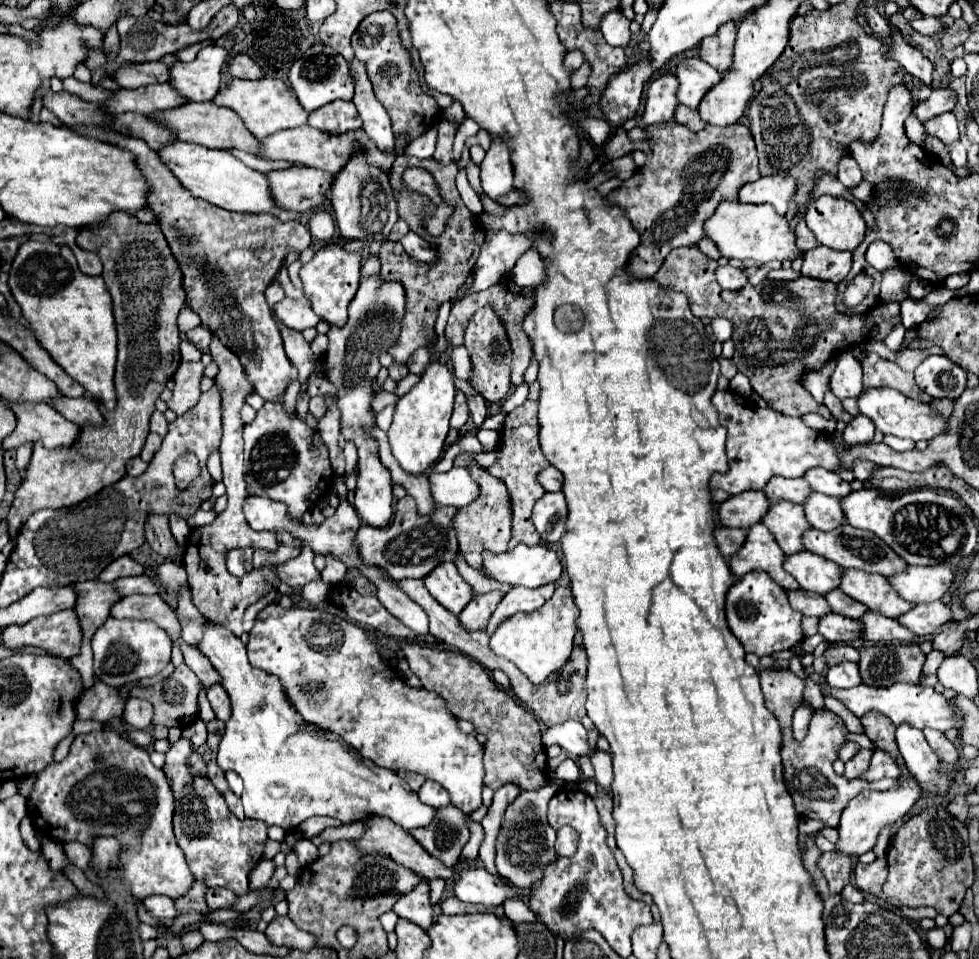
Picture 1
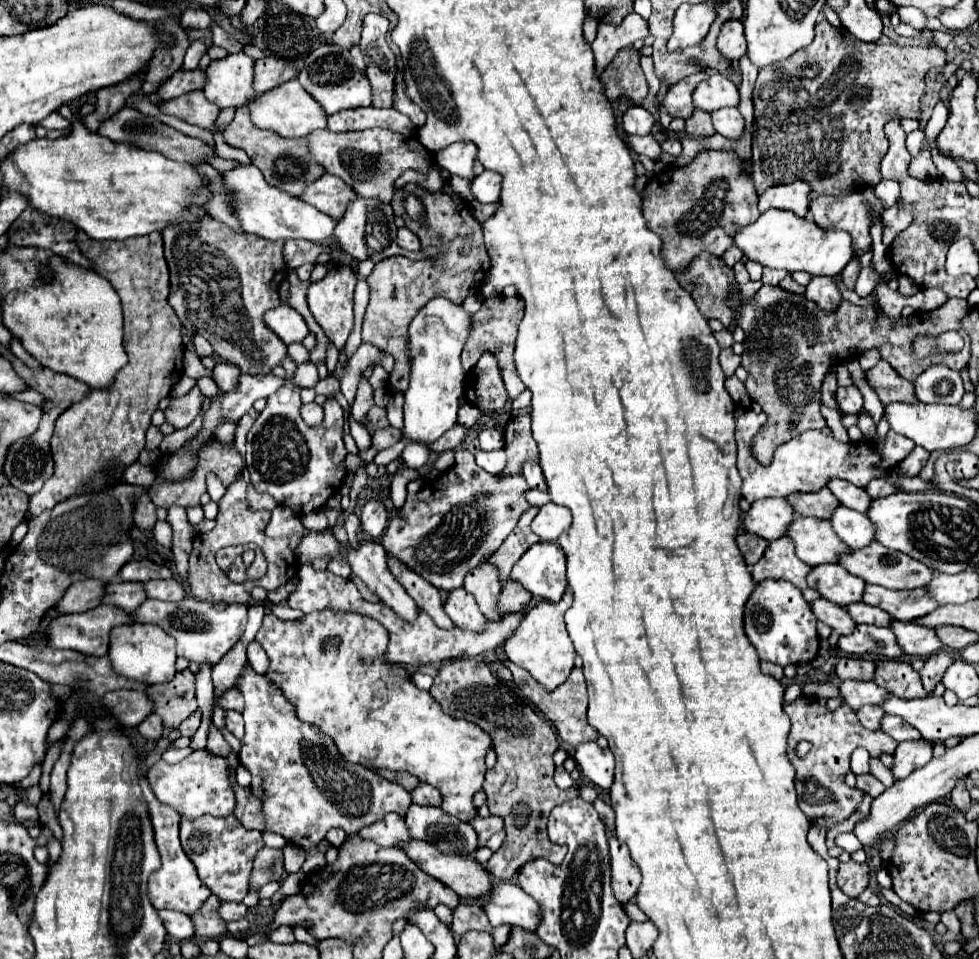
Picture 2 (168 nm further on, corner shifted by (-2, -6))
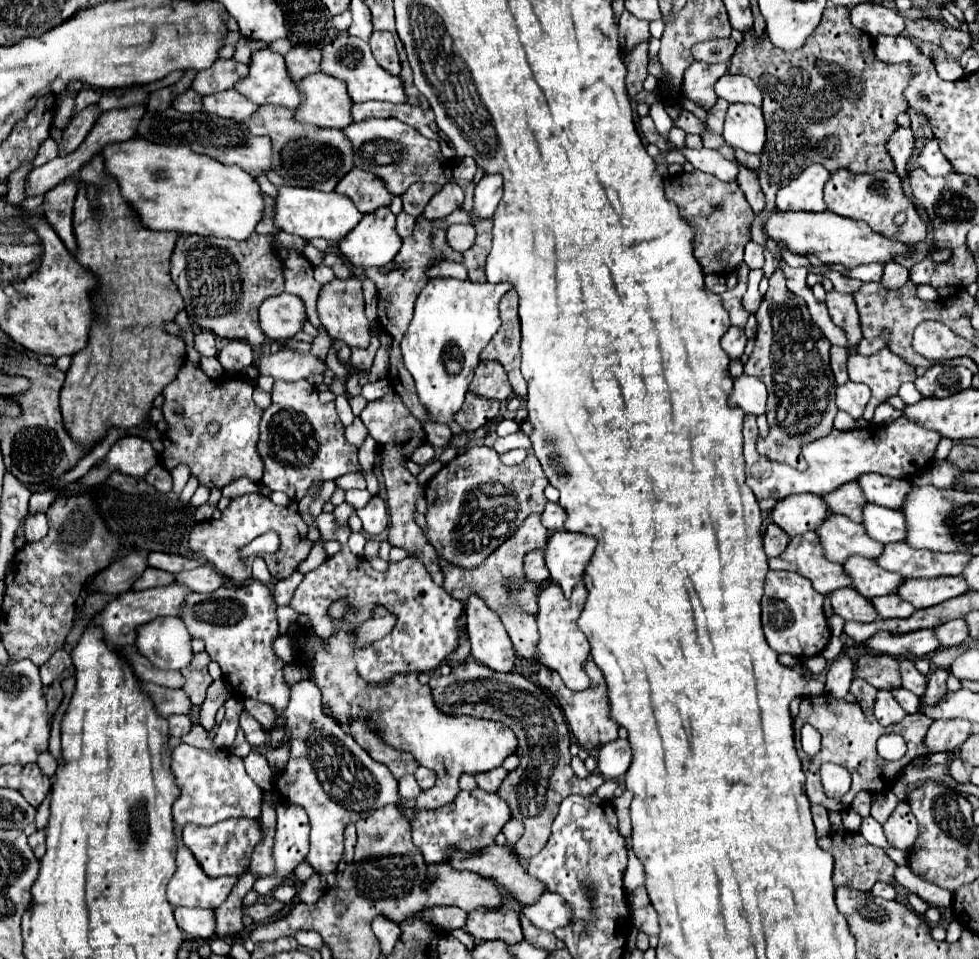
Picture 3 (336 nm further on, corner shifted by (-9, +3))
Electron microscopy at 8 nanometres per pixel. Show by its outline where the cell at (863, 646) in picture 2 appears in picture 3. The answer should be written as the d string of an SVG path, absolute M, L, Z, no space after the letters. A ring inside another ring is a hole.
M921 629L921 631L909 633L909 635L877 633L865 645L869 649L873 649L875 653L887 653L893 657L907 657L907 659L925 657L941 647L933 629Z

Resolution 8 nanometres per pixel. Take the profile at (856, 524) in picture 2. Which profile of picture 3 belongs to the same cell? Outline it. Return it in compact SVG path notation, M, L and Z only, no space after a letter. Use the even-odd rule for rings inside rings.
M865 505L863 509L863 525L867 533L881 543L899 543L905 541L907 523L901 511L881 507L881 505Z

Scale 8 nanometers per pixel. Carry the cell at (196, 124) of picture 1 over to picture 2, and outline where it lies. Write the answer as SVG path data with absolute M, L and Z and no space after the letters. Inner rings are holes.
M246 108L236 110L234 120L222 130L222 138L232 148L242 148L248 154L248 158L252 160L252 164L260 168L260 172L264 174L264 178L270 186L276 186L278 190L284 190L292 196L300 196L302 190L306 188L306 182L312 182L314 178L320 178L320 174L322 174L322 166L316 166L316 162L310 156L306 156L306 142L286 140L270 130L256 128L250 122Z

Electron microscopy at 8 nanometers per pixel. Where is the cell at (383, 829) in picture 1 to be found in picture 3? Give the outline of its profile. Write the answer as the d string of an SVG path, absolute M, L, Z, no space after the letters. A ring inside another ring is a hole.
M491 845L489 849L483 849L481 853L471 853L471 855L465 855L465 853L457 853L457 849L453 851L453 861L449 861L455 869L467 869L467 871L475 871L477 875L485 875L485 879L491 879L495 883L499 883L499 887L503 887L515 901L519 901L521 905L533 905L547 889L545 885L531 877L527 871L525 871L525 865L517 859L517 855L513 853L513 847L509 845Z

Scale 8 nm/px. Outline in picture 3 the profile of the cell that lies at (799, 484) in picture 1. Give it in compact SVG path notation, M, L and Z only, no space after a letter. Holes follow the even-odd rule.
M849 483L837 489L837 493L829 493L829 497L823 497L825 503L833 513L847 515L851 521L861 523L863 521L863 507L867 505L867 499L863 495L861 485Z

